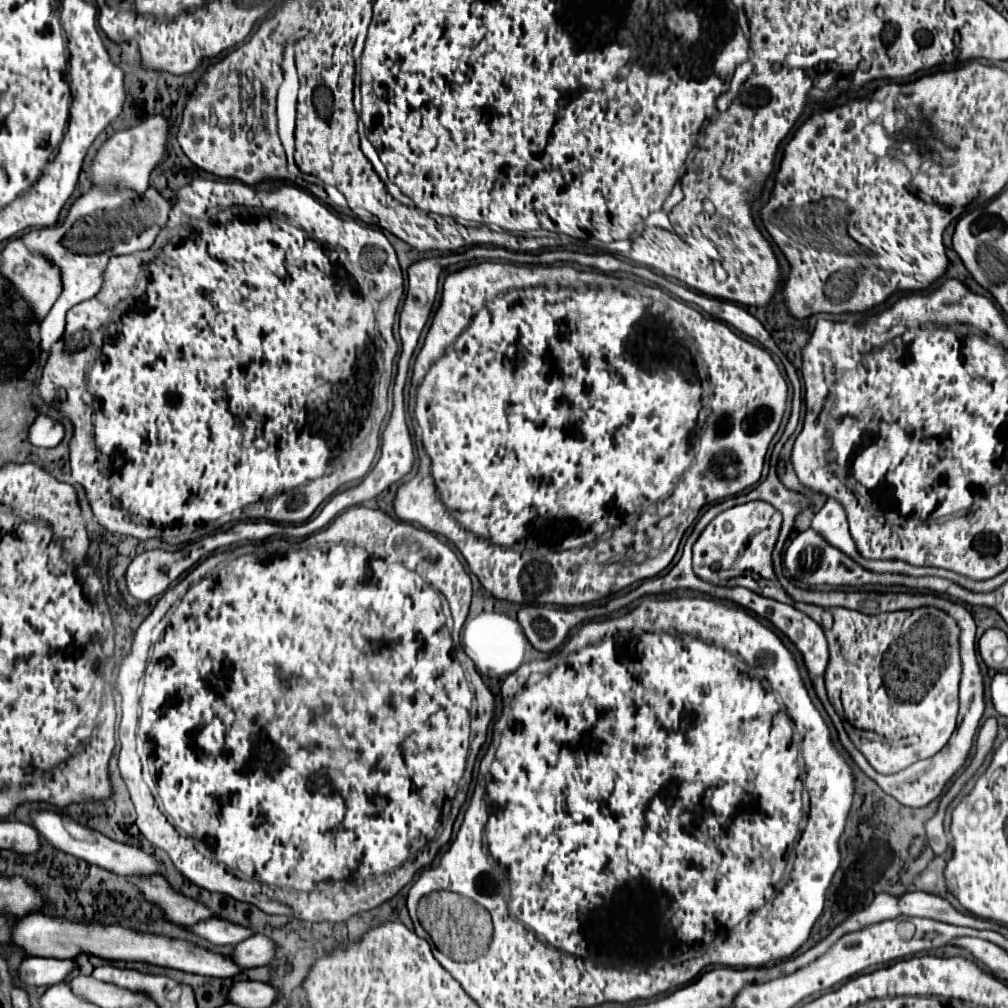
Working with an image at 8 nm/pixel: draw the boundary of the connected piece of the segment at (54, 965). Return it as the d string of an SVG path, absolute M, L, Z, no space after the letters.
M30 956L22 962L20 978L32 986L54 986L58 982L64 982L74 968L76 968L76 960Z

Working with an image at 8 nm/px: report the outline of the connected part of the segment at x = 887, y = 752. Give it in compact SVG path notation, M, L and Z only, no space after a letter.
M832 608L832 628L824 628L830 648L830 666L826 668L826 690L840 690L846 720L866 732L864 744L854 744L866 760L882 774L896 774L910 764L934 756L952 736L958 716L960 684L960 628L938 608L914 608L882 614L862 614L846 608Z

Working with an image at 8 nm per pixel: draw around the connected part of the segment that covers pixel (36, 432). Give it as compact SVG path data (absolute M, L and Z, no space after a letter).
M40 414L30 428L30 444L40 448L54 448L64 438L64 426L50 416Z

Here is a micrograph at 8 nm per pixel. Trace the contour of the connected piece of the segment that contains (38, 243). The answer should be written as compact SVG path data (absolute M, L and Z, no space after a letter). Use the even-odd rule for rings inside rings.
M94 184L86 194L74 200L62 226L32 230L22 236L28 248L54 260L62 270L64 292L40 324L40 338L42 338L40 346L46 352L52 348L54 342L62 338L64 326L66 326L66 312L78 302L92 298L100 292L104 284L104 272L106 272L108 260L118 254L148 250L154 244L158 232L168 222L170 204L156 188L150 186L146 190L144 204L142 204L142 196L138 196L134 190L122 188L122 186L112 186L112 188L114 190L106 190L104 186ZM106 232L108 232L108 242L106 242Z

